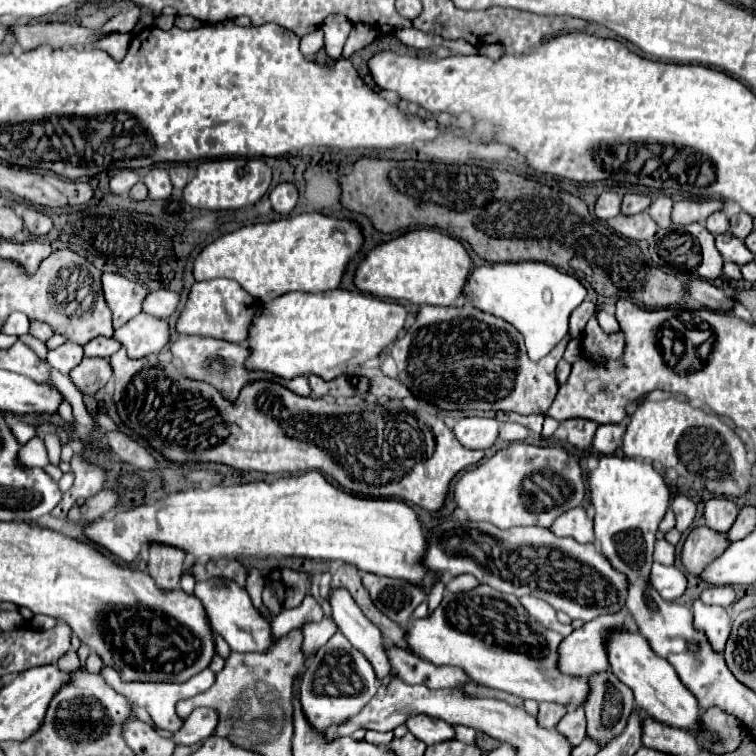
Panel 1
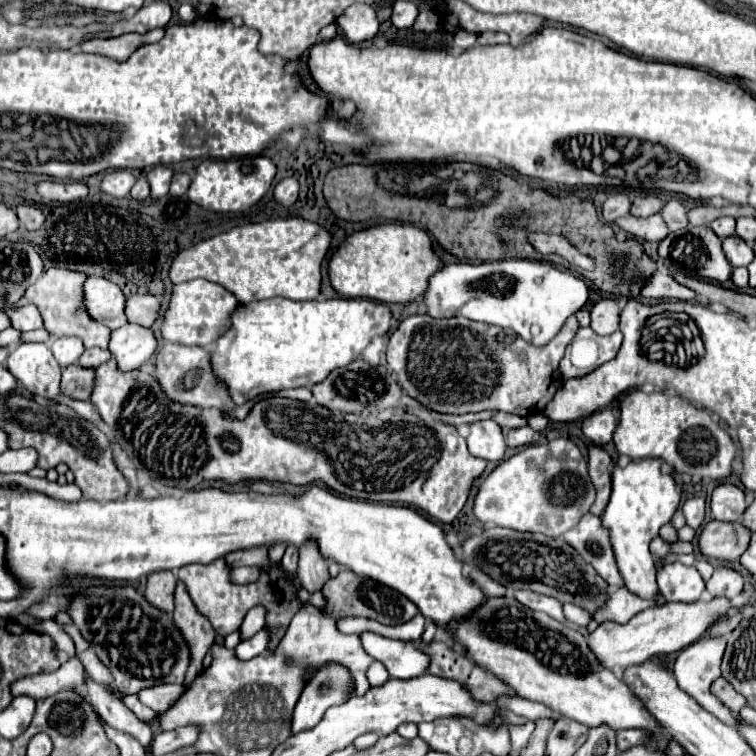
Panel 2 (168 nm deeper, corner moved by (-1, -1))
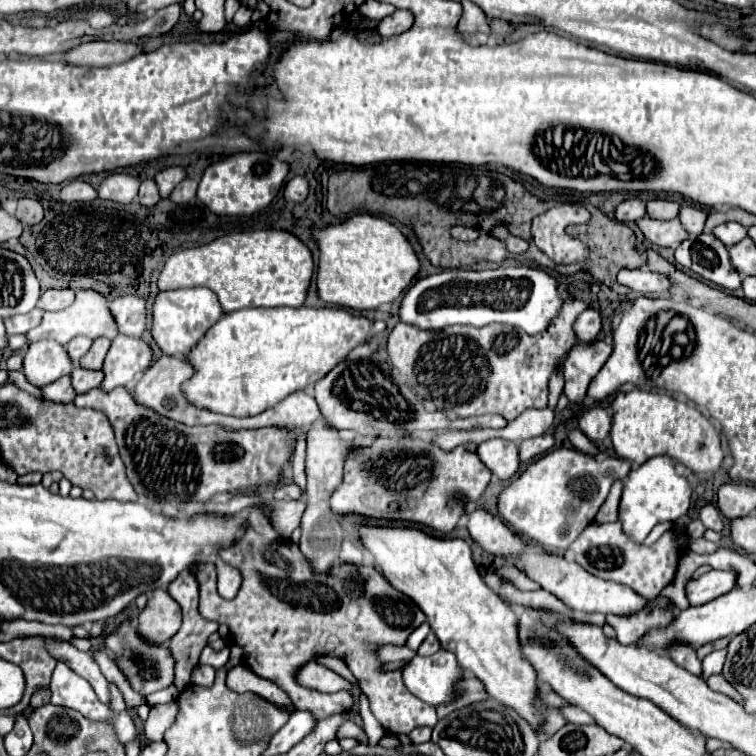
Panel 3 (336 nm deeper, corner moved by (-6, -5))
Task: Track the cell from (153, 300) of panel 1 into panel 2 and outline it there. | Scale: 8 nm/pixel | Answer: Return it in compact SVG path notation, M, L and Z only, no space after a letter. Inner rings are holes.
M132 295L126 301L126 319L142 327L150 327L158 317L160 303L152 295Z

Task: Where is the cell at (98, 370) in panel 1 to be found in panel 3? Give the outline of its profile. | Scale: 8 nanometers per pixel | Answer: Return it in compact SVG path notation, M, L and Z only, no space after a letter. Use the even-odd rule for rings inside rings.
M71 375L61 377L59 381L43 387L43 399L55 401L55 403L73 403L75 399L75 389L71 385Z

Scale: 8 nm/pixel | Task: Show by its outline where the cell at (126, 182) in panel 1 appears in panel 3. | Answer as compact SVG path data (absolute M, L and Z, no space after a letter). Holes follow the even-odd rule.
M113 173L103 179L99 185L99 197L111 199L117 203L131 203L137 197L139 179L127 175L127 173Z

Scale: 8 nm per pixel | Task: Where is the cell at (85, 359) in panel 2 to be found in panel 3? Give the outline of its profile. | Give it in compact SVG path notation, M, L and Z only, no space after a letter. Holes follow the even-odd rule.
M77 367L71 373L73 385L77 393L87 393L93 387L99 387L99 383L103 381L103 371L95 371L95 369L85 369L85 367Z

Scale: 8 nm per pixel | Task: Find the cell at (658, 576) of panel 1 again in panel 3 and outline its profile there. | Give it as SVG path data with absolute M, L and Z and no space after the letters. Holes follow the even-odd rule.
M711 569L709 573L697 579L689 579L685 585L685 595L689 599L689 605L703 605L723 593L729 593L733 587L735 587L735 573Z

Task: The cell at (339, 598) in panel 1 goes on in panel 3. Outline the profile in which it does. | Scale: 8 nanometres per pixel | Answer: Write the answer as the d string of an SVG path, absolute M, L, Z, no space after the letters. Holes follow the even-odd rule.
M445 649L435 655L415 655L401 667L405 687L421 701L437 707L453 699L455 685L463 677L455 657Z

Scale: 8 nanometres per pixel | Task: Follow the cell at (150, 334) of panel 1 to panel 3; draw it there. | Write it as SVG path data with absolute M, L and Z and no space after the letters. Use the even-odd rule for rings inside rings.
M117 335L105 357L105 379L101 383L101 389L111 391L119 385L129 385L135 373L141 373L151 365L151 359L153 349L143 339Z

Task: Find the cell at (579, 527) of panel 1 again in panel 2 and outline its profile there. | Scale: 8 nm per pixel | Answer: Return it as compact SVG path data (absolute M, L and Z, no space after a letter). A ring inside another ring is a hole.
M588 513L580 519L580 523L564 533L564 541L574 547L574 551L590 563L596 573L612 587L624 587L624 581L618 573L618 565L614 561L614 551L610 545L610 533L602 525L602 519Z

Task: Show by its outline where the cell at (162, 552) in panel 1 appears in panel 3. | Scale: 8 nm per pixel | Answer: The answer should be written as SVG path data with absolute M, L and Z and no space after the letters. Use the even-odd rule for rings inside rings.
M155 589L145 609L139 613L139 633L147 641L167 641L181 625L181 607L165 589Z

